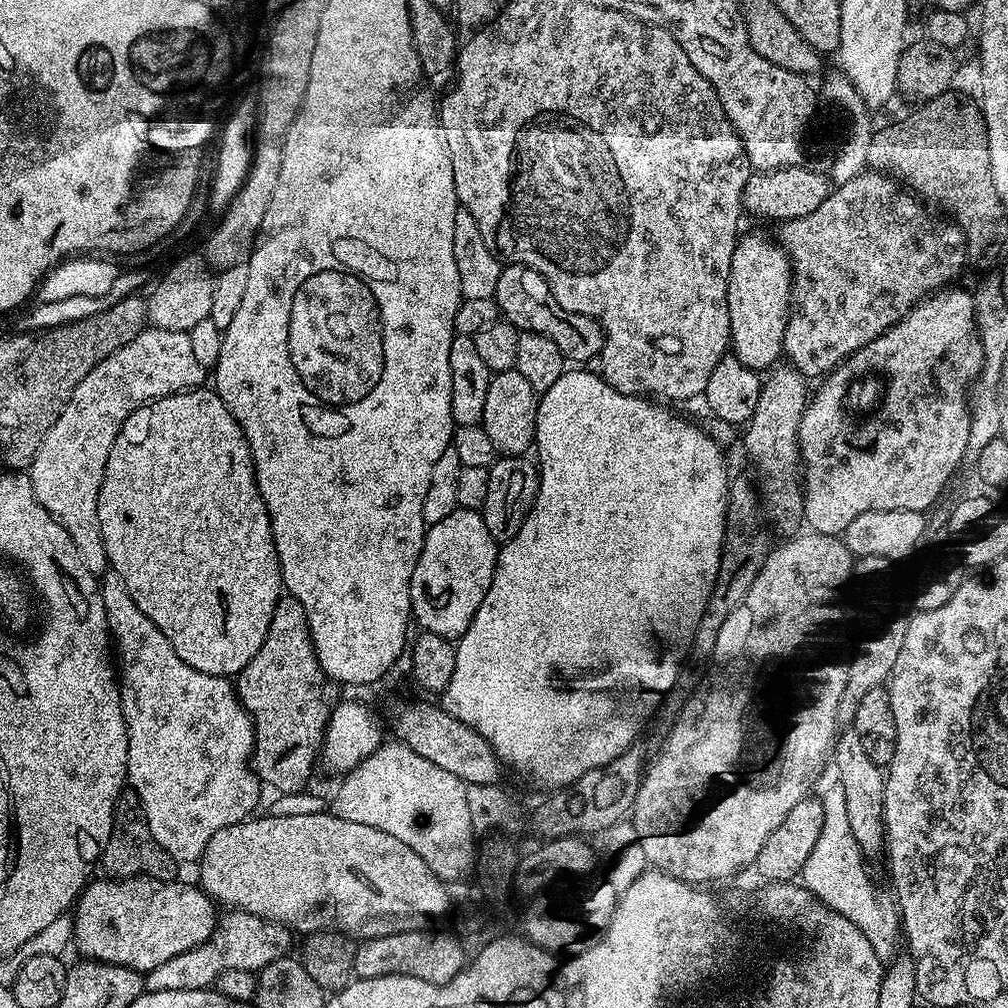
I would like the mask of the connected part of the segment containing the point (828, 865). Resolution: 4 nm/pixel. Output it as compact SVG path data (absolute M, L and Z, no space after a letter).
M833 786L828 793L823 793L824 817L822 818L822 832L818 834L818 842L814 842L814 850L810 850L810 858L806 858L806 866L802 873L803 887L807 888L819 903L833 912L842 914L850 922L854 922L854 926L858 926L858 930L862 930L862 934L866 934L870 946L874 948L874 954L882 962L888 962L896 956L898 947L902 940L902 925L895 907L886 905L880 901L880 896L876 893L876 888L872 885L872 880L868 877L868 868L864 865L866 860L865 853L860 851L858 842L854 842L854 834L850 830L850 818L846 818L846 794L843 788Z

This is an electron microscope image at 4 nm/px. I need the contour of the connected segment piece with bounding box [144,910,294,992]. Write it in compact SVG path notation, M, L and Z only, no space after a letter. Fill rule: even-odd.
M228 910L219 917L214 934L205 944L186 950L170 962L162 962L153 972L144 976L144 987L149 992L165 992L166 990L208 990L215 985L218 974L222 970L250 970L259 973L270 962L289 955L293 950L294 933L283 924L275 924L272 920L263 920L249 912Z

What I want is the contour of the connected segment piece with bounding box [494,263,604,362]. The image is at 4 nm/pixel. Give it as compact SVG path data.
M505 263L500 269L500 277L498 278L498 286L496 287L494 299L496 305L500 308L500 315L503 319L513 324L520 332L537 332L546 338L550 338L550 342L554 342L554 346L558 346L558 350L562 350L565 361L595 361L599 357L604 345L604 330L601 328L600 323L594 318L584 315L582 312L567 312L566 310L562 310L562 306L558 306L554 294L550 290L546 278L542 278L542 274L538 274L538 270L528 267L527 264Z

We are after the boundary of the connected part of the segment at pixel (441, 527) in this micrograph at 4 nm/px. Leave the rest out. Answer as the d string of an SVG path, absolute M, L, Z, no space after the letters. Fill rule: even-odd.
M458 506L450 514L446 514L442 522L427 525L422 550L410 578L412 619L420 624L423 631L455 642L462 634L466 634L466 630L470 630L470 622L474 622L474 614L478 614L478 606L482 606L482 598L486 598L486 590L490 590L497 551L498 541L492 537L490 530L486 530L484 517L475 508Z

